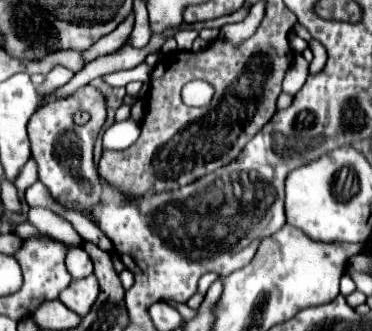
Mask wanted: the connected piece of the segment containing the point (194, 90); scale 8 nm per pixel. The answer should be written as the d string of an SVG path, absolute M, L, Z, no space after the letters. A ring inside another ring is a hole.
M192 81L184 87L184 101L190 105L190 107L202 107L202 105L208 105L210 99L214 95L214 89L212 85L204 83L204 81Z

